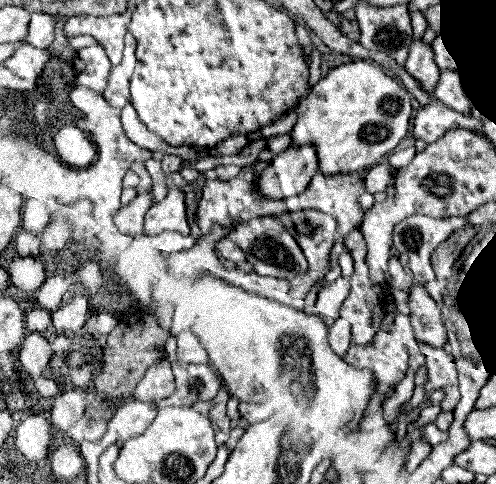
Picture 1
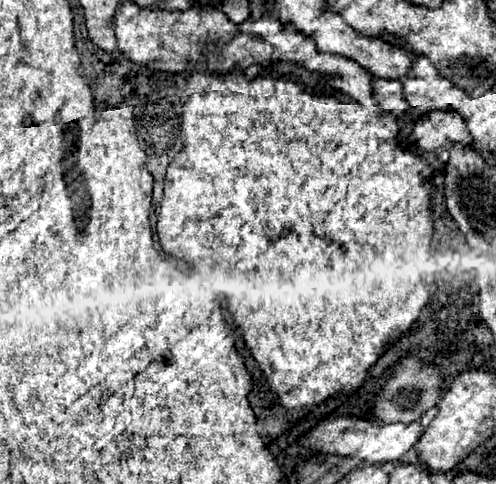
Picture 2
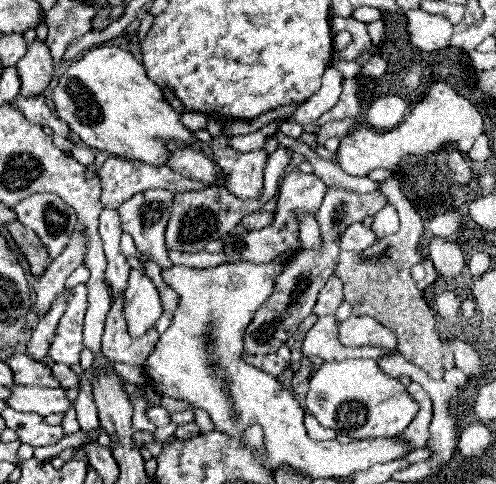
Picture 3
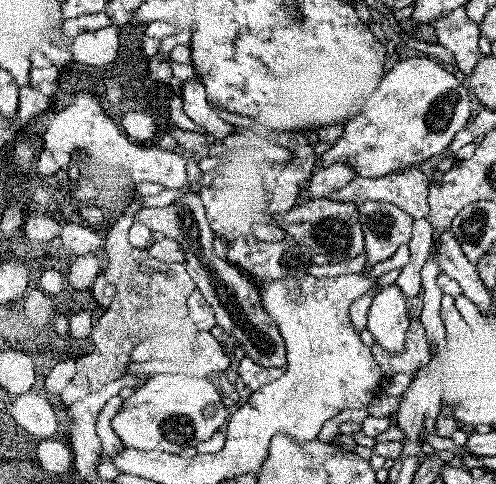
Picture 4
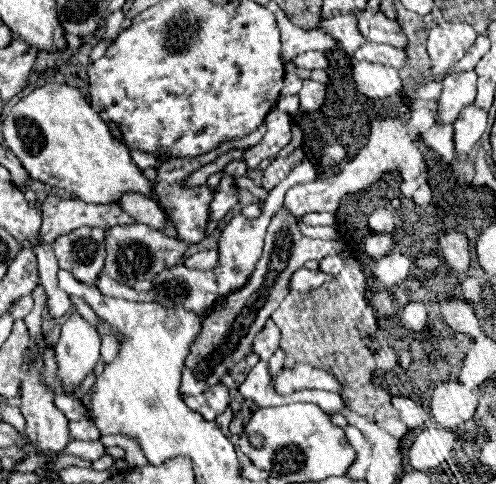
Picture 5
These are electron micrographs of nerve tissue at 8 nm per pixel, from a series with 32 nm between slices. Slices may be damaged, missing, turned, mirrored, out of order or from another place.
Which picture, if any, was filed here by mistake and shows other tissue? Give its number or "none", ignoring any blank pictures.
2

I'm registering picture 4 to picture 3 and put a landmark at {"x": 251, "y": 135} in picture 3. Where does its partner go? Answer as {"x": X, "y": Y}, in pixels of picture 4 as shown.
{"x": 276, "y": 148}

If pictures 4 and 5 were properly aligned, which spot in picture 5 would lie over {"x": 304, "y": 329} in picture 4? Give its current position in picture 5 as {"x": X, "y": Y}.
{"x": 162, "y": 356}

